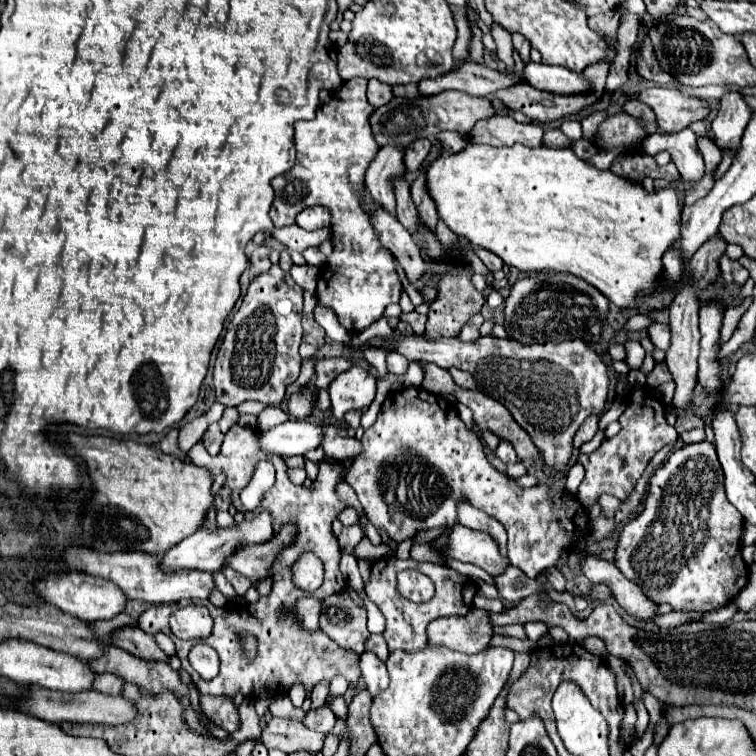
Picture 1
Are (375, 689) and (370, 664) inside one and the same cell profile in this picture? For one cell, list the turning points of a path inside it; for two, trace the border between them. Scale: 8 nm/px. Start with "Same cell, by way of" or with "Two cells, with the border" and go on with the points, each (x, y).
Same cell, by way of (374, 677)

